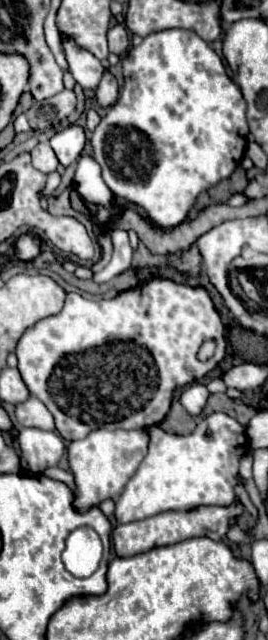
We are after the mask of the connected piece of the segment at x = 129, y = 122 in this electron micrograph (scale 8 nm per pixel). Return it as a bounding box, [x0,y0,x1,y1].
[91,29,249,231]

